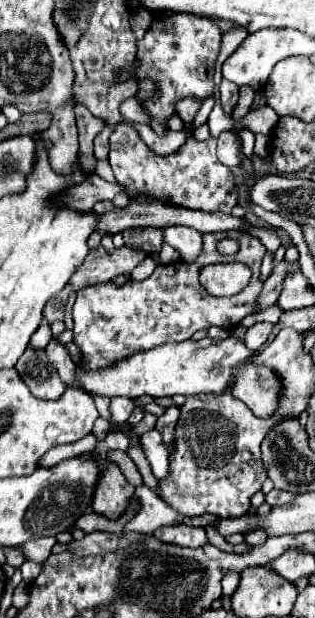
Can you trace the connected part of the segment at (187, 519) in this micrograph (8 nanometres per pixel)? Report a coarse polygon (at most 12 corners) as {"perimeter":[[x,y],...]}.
{"perimeter":[[148,486],[136,488],[144,508],[122,534],[176,523],[205,527],[219,516],[189,516],[166,506]]}

